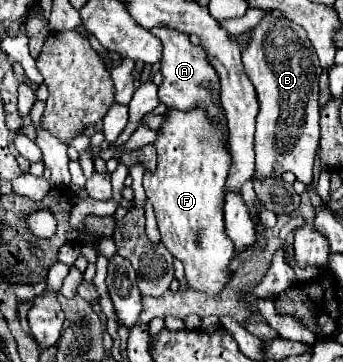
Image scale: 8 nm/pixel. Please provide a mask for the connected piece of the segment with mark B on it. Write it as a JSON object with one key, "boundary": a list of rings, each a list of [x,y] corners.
{"boundary":[[[266,17],[252,31],[252,41],[242,53],[244,71],[250,77],[260,111],[256,117],[256,173],[254,181],[280,177],[286,171],[304,175],[304,183],[312,181],[312,165],[320,141],[320,113],[318,113],[318,81],[322,67],[316,51],[300,25],[286,21],[286,17]]]}

